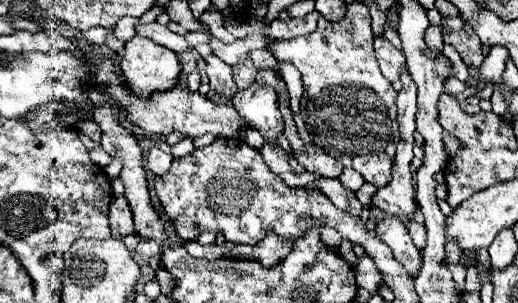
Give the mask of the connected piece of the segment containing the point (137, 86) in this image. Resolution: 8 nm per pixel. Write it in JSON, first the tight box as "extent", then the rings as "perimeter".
{"extent":[121,35,181,97],"perimeter":[[[135,35],[131,41],[125,43],[125,51],[121,55],[121,69],[125,75],[125,83],[127,87],[137,95],[137,97],[151,97],[157,91],[169,91],[173,89],[173,85],[179,83],[179,75],[181,75],[181,61],[177,57],[177,53],[173,53],[171,49],[157,45],[155,41]]]}

